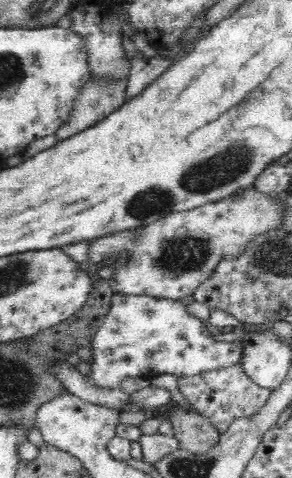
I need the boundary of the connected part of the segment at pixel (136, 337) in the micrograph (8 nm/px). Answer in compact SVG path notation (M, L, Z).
M115 294L104 322L94 335L92 350L92 371L88 379L102 387L119 387L119 382L127 376L146 379L156 378L159 374L172 374L178 379L196 376L208 371L219 371L243 364L244 345L239 340L222 342L216 340L206 328L204 321L188 312L187 301L156 299L152 296Z

